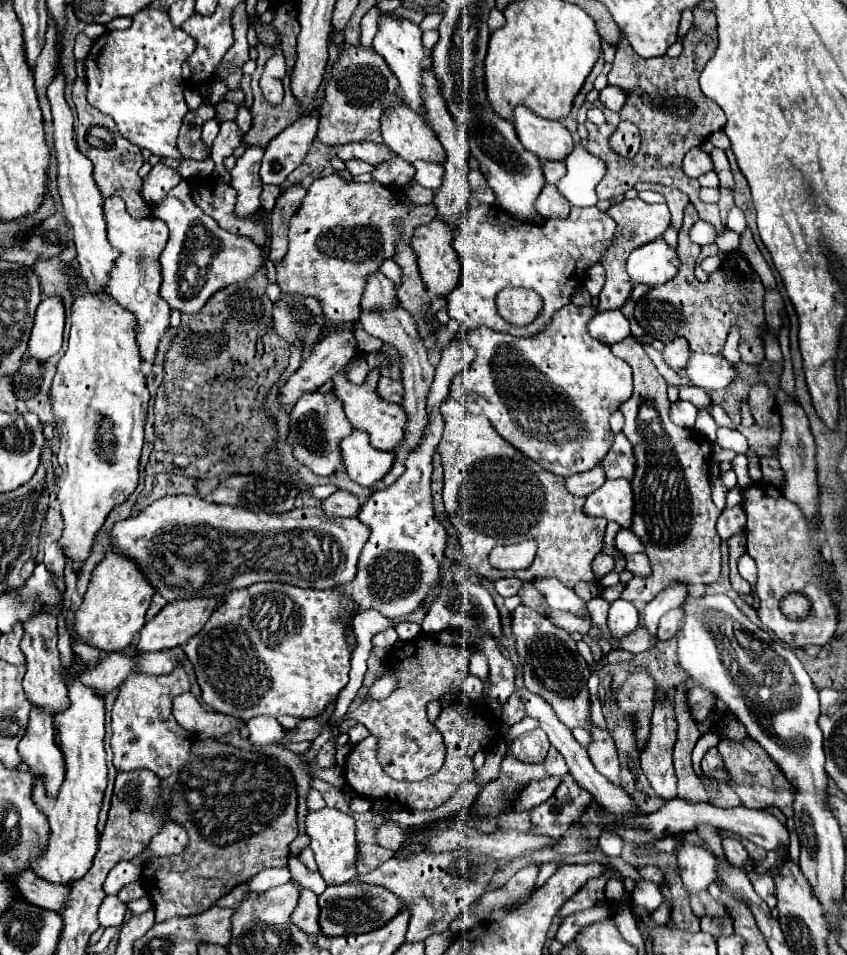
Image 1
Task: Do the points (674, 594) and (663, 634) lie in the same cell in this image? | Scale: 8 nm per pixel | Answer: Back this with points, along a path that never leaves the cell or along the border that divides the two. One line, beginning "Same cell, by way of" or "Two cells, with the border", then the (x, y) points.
Two cells, with the border (657, 635), (659, 621), (662, 619), (662, 616), (665, 616), (670, 610), (683, 607)

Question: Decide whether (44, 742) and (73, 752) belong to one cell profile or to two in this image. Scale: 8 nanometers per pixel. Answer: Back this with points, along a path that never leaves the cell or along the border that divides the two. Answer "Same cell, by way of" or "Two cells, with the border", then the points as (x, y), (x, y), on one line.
Two cells, with the border (36, 778), (43, 779), (44, 788), (50, 796), (57, 796), (58, 790), (65, 778), (63, 754), (54, 740), (53, 715)

